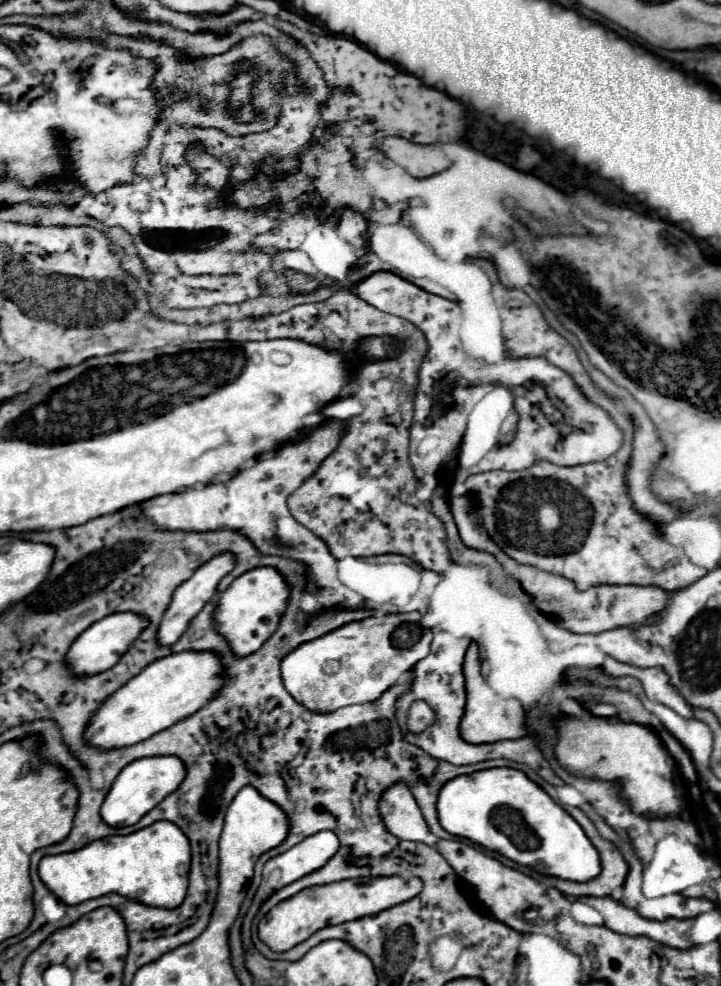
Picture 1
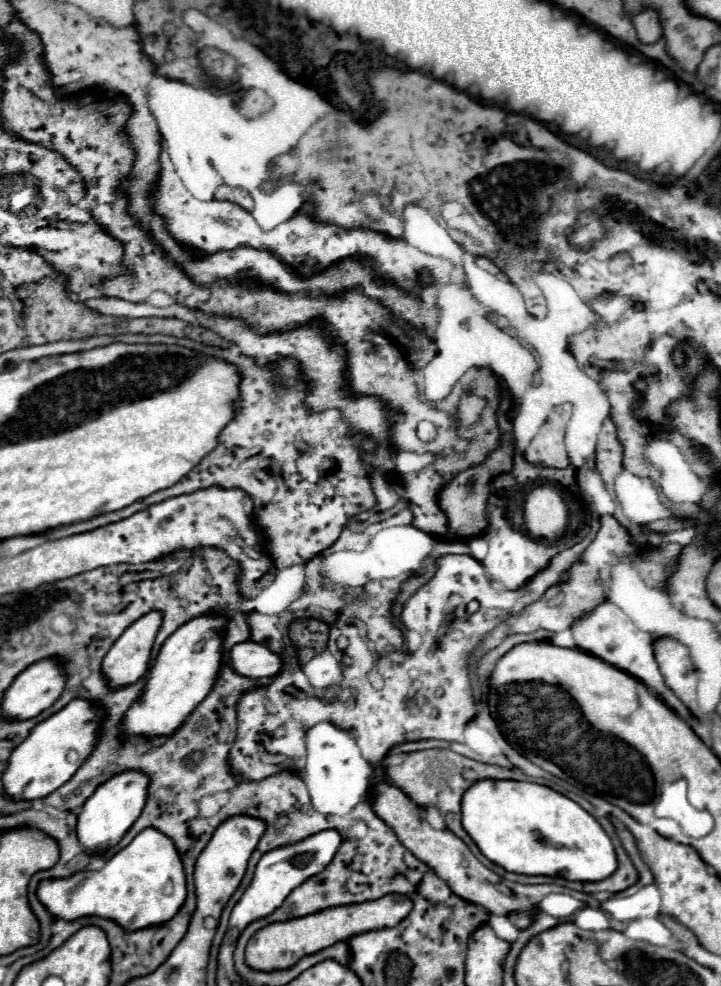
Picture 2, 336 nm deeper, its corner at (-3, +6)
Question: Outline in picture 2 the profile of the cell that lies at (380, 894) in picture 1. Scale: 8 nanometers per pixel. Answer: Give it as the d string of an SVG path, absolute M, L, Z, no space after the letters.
M386 894L376 902L362 902L356 906L332 906L328 910L320 910L320 914L308 914L308 918L292 918L292 922L272 922L260 928L252 942L246 946L246 962L254 970L280 970L294 966L302 956L314 954L334 942L348 940L354 934L390 928L404 920L412 910L412 900L404 894Z

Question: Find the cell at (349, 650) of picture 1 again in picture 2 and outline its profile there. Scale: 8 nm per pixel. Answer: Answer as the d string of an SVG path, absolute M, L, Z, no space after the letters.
M252 640L236 644L230 652L230 658L232 658L232 668L238 674L248 676L252 680L272 676L282 666L282 658L276 652L272 652L268 646L252 642Z

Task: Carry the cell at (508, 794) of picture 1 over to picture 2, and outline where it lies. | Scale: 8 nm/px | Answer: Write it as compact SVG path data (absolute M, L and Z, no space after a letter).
M484 780L472 784L462 798L462 826L476 842L480 852L508 872L528 876L562 876L568 880L596 882L608 878L616 870L616 854L602 826L574 800L554 792L548 786L516 780Z

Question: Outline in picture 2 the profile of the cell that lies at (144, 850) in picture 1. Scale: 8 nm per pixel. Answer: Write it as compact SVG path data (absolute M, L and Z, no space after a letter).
M142 830L126 848L116 852L102 870L68 878L48 878L38 886L38 898L50 914L62 920L102 916L126 930L140 930L168 922L186 900L186 874L176 846L160 830Z

